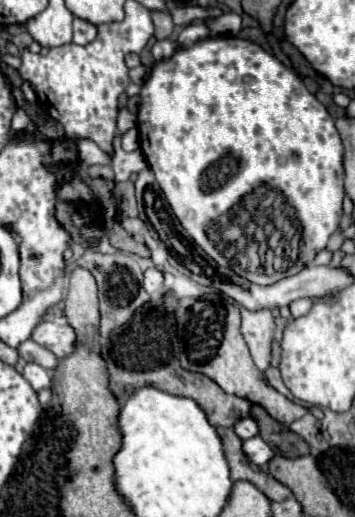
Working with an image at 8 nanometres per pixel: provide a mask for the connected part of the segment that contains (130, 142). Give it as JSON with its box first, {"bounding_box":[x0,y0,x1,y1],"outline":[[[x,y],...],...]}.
{"bounding_box":[121,128,139,152],"outline":[[[131,128],[131,130],[127,130],[123,134],[123,144],[121,146],[123,146],[125,152],[133,152],[133,150],[139,148],[139,132],[137,132],[137,128]]]}

